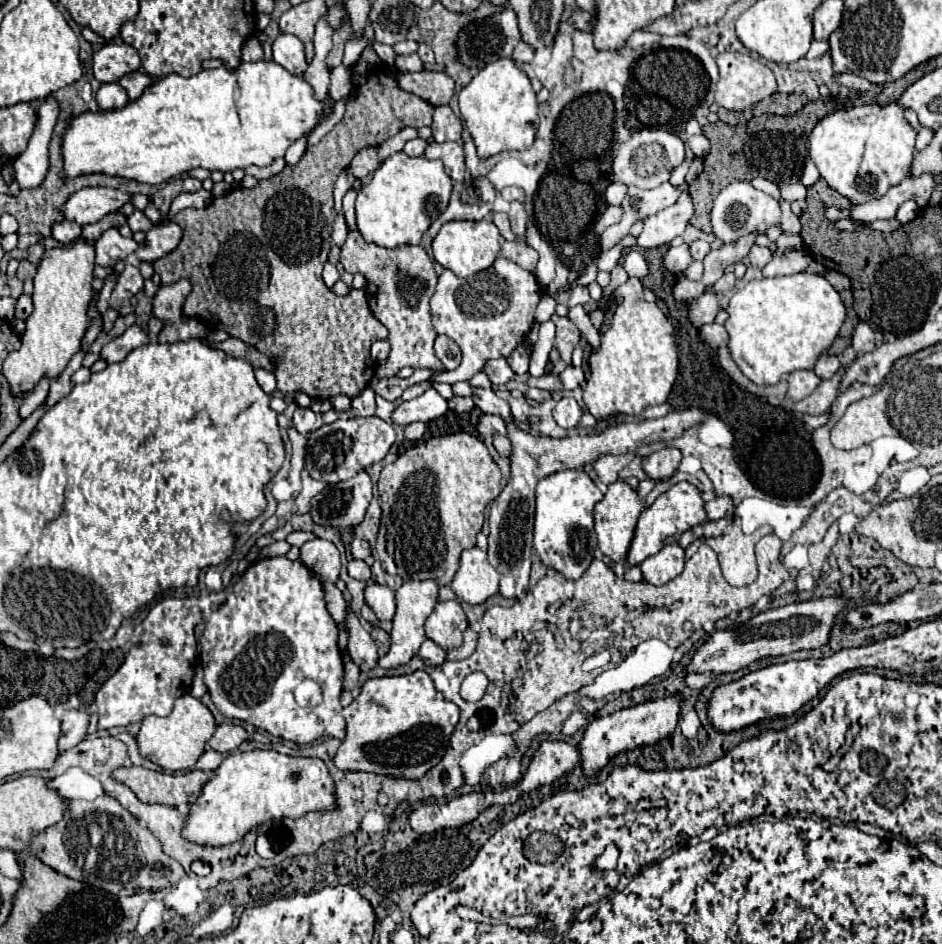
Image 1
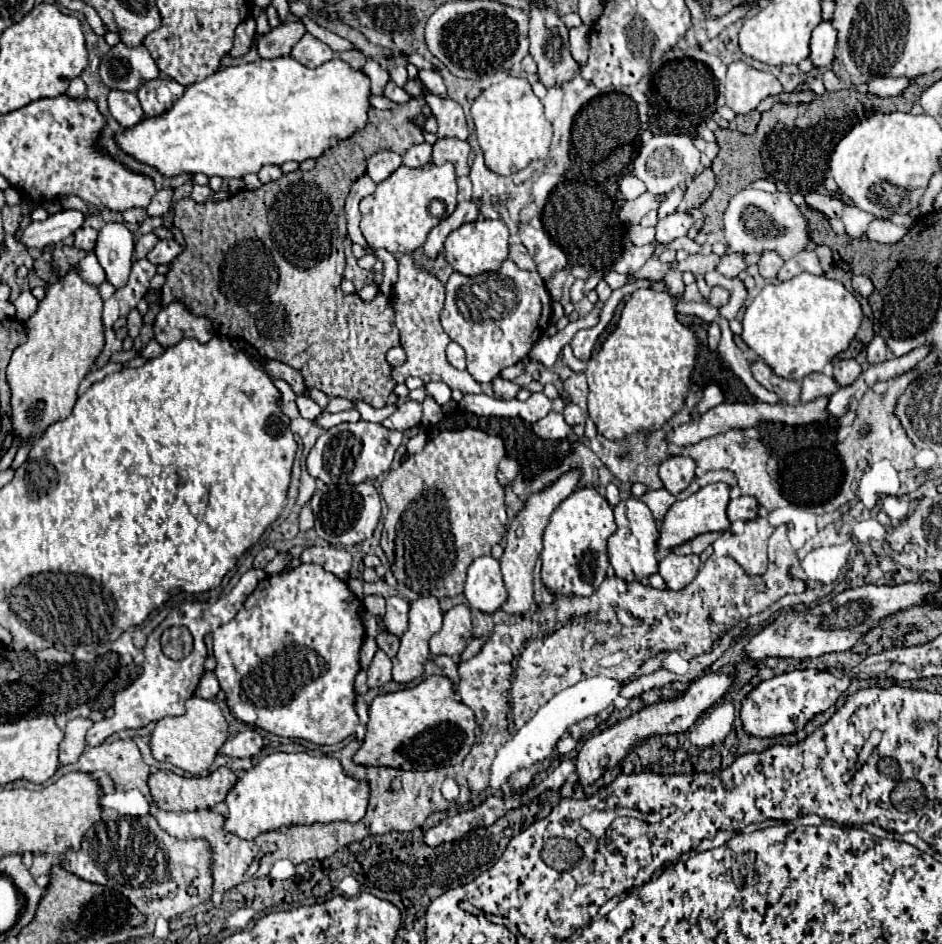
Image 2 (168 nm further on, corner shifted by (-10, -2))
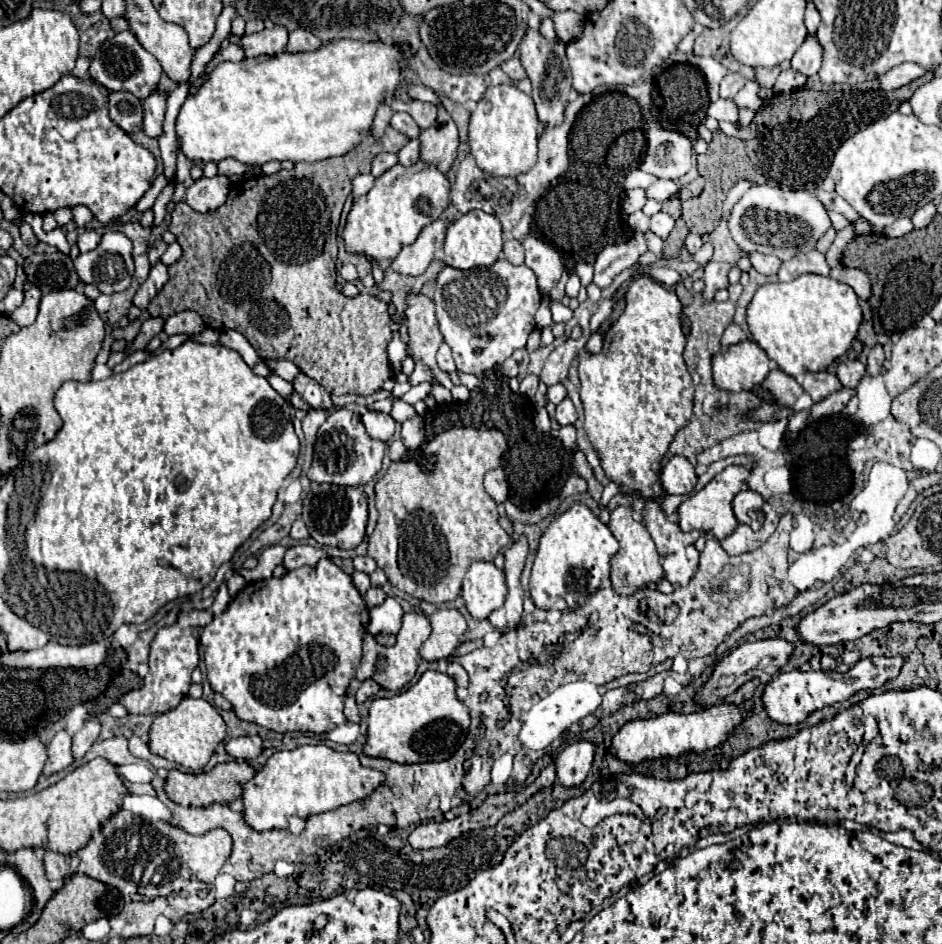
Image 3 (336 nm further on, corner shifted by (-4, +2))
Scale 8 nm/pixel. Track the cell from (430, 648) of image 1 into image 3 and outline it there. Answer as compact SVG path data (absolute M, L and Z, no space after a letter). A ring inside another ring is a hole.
M448 662L448 670L446 670L446 674L456 682L458 688L466 688L466 686L468 686L468 674L466 674L466 670L464 670L460 664L456 664L456 662Z

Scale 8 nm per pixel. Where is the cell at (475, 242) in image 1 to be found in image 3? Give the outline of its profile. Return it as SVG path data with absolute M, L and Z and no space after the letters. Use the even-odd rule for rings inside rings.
M472 210L460 218L456 218L448 230L444 240L444 262L458 270L470 270L476 266L492 266L502 254L502 228L496 216L490 216L482 210Z

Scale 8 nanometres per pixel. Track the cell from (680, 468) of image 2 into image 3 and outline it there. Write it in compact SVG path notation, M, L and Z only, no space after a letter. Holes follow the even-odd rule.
M672 456L662 468L660 480L668 494L690 494L696 484L694 466L684 456Z

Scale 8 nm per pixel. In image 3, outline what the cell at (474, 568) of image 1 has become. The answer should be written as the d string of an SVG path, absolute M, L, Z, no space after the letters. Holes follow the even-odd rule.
M472 562L462 584L462 598L472 618L488 618L490 612L504 604L504 574L494 566L494 562Z

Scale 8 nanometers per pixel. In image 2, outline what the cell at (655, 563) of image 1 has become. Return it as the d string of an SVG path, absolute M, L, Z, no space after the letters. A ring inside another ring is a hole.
M670 552L664 560L660 560L660 576L664 578L670 590L686 588L700 570L700 558L696 554L680 556Z

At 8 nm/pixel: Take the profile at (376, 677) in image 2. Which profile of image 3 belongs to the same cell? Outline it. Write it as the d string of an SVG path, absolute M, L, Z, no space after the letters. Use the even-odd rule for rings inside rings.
M366 678L362 682L362 686L360 686L360 690L356 692L356 702L362 704L366 698L370 698L372 694L376 694L378 690L380 690L380 684L376 680L372 680L372 678Z

